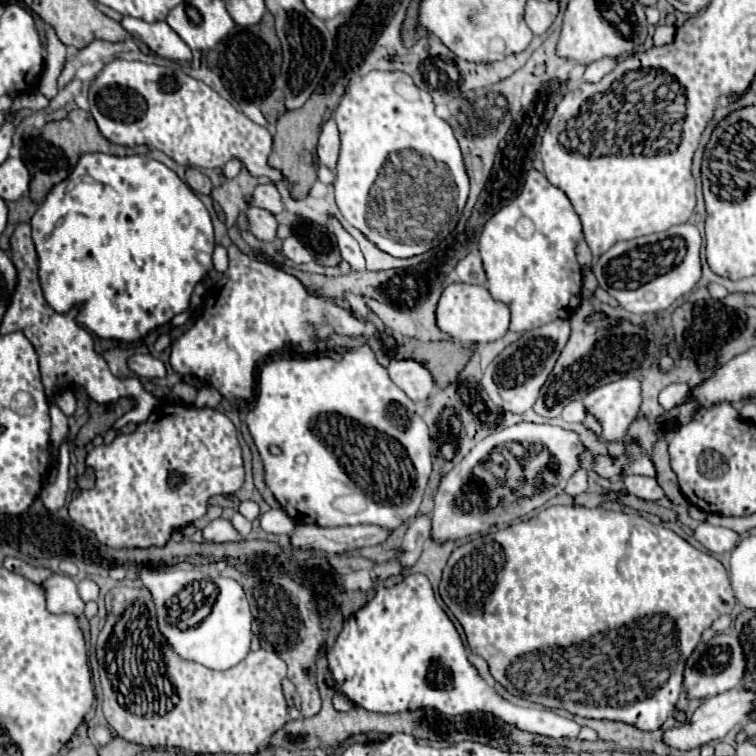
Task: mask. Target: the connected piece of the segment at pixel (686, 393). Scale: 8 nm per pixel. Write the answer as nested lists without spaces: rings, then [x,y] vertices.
[[[673,383],[673,385],[667,385],[661,395],[659,395],[659,403],[669,411],[677,405],[683,405],[685,401],[693,401],[693,387],[687,385],[687,383]]]

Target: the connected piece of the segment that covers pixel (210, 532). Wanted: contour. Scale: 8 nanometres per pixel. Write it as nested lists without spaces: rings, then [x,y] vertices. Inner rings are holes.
[[[215,519],[207,527],[203,527],[203,539],[211,543],[225,543],[225,541],[239,541],[241,535],[233,529],[231,521],[227,519]]]

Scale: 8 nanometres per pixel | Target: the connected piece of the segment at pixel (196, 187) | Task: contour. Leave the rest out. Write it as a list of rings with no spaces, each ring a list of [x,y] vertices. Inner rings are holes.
[[[187,169],[187,177],[185,177],[185,181],[187,181],[187,185],[195,191],[195,193],[199,193],[199,195],[211,195],[211,181],[201,173],[201,171],[197,171],[197,169]]]

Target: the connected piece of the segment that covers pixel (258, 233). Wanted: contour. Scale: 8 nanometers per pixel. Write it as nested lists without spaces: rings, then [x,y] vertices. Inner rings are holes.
[[[249,207],[247,219],[249,219],[249,231],[257,239],[261,239],[261,241],[277,239],[277,221],[269,211],[257,209],[257,207]]]

